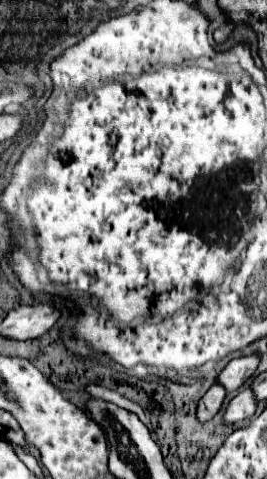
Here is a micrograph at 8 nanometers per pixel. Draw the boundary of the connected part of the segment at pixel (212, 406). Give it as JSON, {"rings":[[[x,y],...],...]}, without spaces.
{"rings":[[[214,383],[214,385],[206,391],[206,395],[202,397],[202,401],[198,403],[198,419],[200,419],[200,421],[212,419],[212,417],[220,411],[224,399],[226,399],[226,389],[224,389],[220,383]]]}

